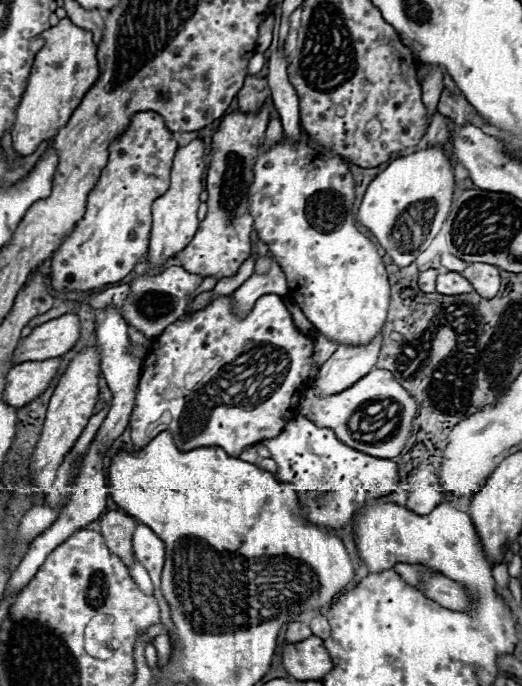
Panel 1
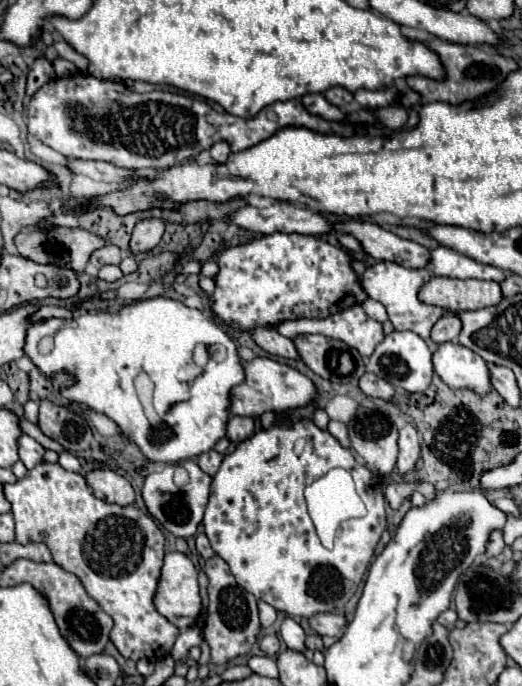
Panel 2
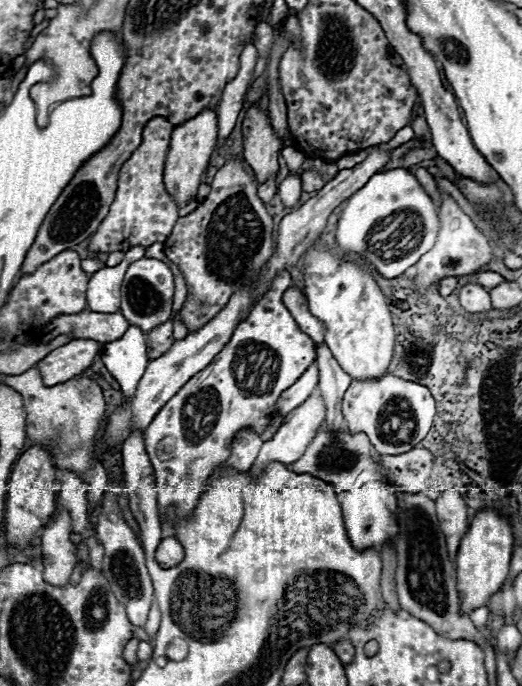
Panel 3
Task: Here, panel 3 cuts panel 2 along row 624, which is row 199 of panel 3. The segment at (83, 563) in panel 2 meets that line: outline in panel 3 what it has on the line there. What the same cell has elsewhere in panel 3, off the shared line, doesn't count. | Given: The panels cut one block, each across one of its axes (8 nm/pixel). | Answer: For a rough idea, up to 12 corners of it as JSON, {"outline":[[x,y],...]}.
{"outline":[[152,118],[124,162],[90,250],[166,242],[178,206],[164,186],[174,124]]}

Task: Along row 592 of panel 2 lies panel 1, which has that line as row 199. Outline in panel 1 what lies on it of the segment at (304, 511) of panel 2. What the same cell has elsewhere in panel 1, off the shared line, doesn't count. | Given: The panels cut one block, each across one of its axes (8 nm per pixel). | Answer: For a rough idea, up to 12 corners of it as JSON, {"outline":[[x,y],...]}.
{"outline":[[260,148],[254,230],[336,344],[386,324],[390,284],[354,224],[350,164]]}

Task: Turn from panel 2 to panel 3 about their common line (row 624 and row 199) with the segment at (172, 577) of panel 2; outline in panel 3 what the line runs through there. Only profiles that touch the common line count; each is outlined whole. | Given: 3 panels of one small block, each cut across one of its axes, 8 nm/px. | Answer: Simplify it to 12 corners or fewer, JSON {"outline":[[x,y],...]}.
{"outline":[[204,108],[174,126],[164,184],[178,206],[196,196],[216,148]]}

